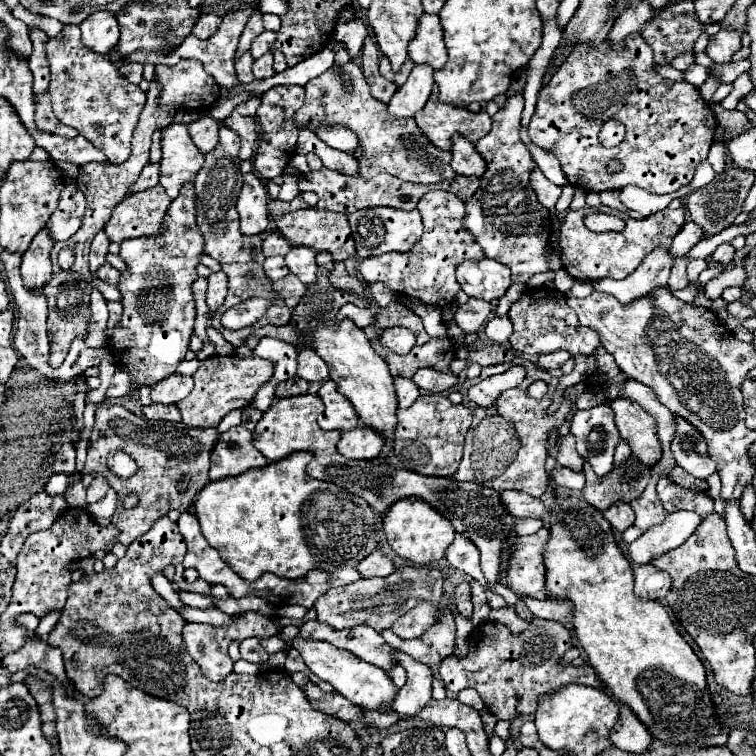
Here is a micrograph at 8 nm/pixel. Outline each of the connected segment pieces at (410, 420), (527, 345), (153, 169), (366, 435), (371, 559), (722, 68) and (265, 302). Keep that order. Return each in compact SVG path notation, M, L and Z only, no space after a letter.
M419 395L407 409L397 409L397 427L393 431L393 453L403 467L421 475L453 475L463 453L463 439L471 425L473 409L455 405L445 395Z
M527 289L523 297L511 305L509 319L513 323L513 335L509 337L511 349L531 357L557 349L567 349L571 355L591 355L601 345L597 331L581 327L581 323L577 323L577 315L573 315L569 305L565 303L565 295L557 289Z
M159 163L145 165L139 179L129 187L129 195L137 193L137 191L143 191L143 189L149 189L149 187L153 187L157 183L159 183Z
M355 427L353 431L343 431L337 451L349 459L373 459L381 453L385 441L371 427Z
M375 549L369 557L365 557L357 565L357 571L367 579L371 579L371 577L387 577L387 575L391 575L395 571L395 565L387 555L383 555L379 549Z
M747 58L742 61L737 61L736 63L725 63L725 65L717 65L717 67L711 67L711 71L715 71L721 79L721 83L733 83L737 79L739 73L747 71L750 69L751 63Z
M253 297L249 301L243 301L241 305L225 311L225 315L221 317L221 323L227 329L241 329L247 325L255 325L270 305L271 301L268 299Z

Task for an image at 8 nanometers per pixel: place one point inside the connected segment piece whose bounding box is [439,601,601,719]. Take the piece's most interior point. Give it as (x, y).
(511, 673)

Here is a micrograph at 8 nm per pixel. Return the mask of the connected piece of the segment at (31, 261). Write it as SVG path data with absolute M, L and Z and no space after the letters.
M41 229L31 241L29 249L23 253L21 277L27 289L43 289L45 283L51 279L51 247L53 241L47 237L47 231Z

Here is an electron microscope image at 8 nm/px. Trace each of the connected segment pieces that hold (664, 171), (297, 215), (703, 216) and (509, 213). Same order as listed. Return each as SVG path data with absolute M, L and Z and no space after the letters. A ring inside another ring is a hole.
M633 33L623 43L611 47L601 45L597 49L589 49L585 45L577 45L575 51L569 53L565 63L551 77L551 81L541 87L535 113L529 123L531 141L559 159L561 169L571 185L579 185L587 191L611 191L623 189L627 185L637 185L655 195L673 193L693 179L695 167L707 159L709 147L713 143L713 131L715 115L701 99L697 87L685 81L675 83L663 79L655 71L653 49L643 41L639 33ZM609 119L623 121L627 127L625 141L613 149L603 147L597 137L599 129ZM609 161L619 161L623 169L617 173L609 171Z
M301 209L283 215L277 221L277 229L283 233L283 237L291 245L307 245L315 251L329 251L335 261L345 261L349 257L355 257L355 243L351 237L351 229L347 223L347 215L335 213L335 211L319 211L319 209Z
M727 165L723 173L717 173L713 183L709 183L709 187L701 187L697 191L693 191L687 197L687 211L691 215L691 221L695 221L707 237L727 229L731 225L731 221L741 213L741 205L747 197L747 191L751 189L755 179L755 171L745 171L741 167L735 165Z
M513 95L501 111L493 115L491 131L475 143L479 155L487 161L487 171L481 177L481 187L465 203L465 229L483 247L489 259L495 259L511 269L511 279L515 283L527 283L535 273L545 273L549 269L549 237L551 237L551 213L545 211L533 189L529 187L529 173L533 169L533 159L519 139L523 111L523 95Z

